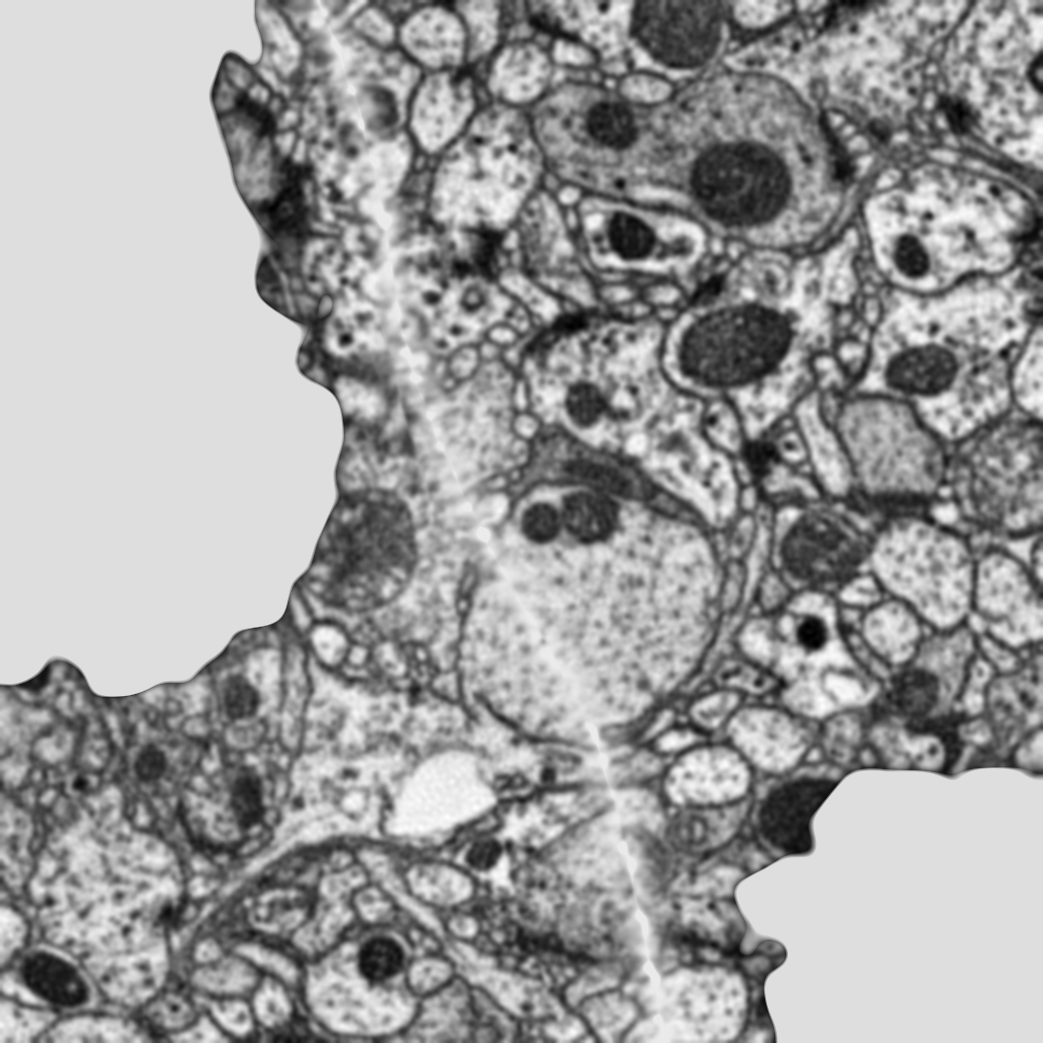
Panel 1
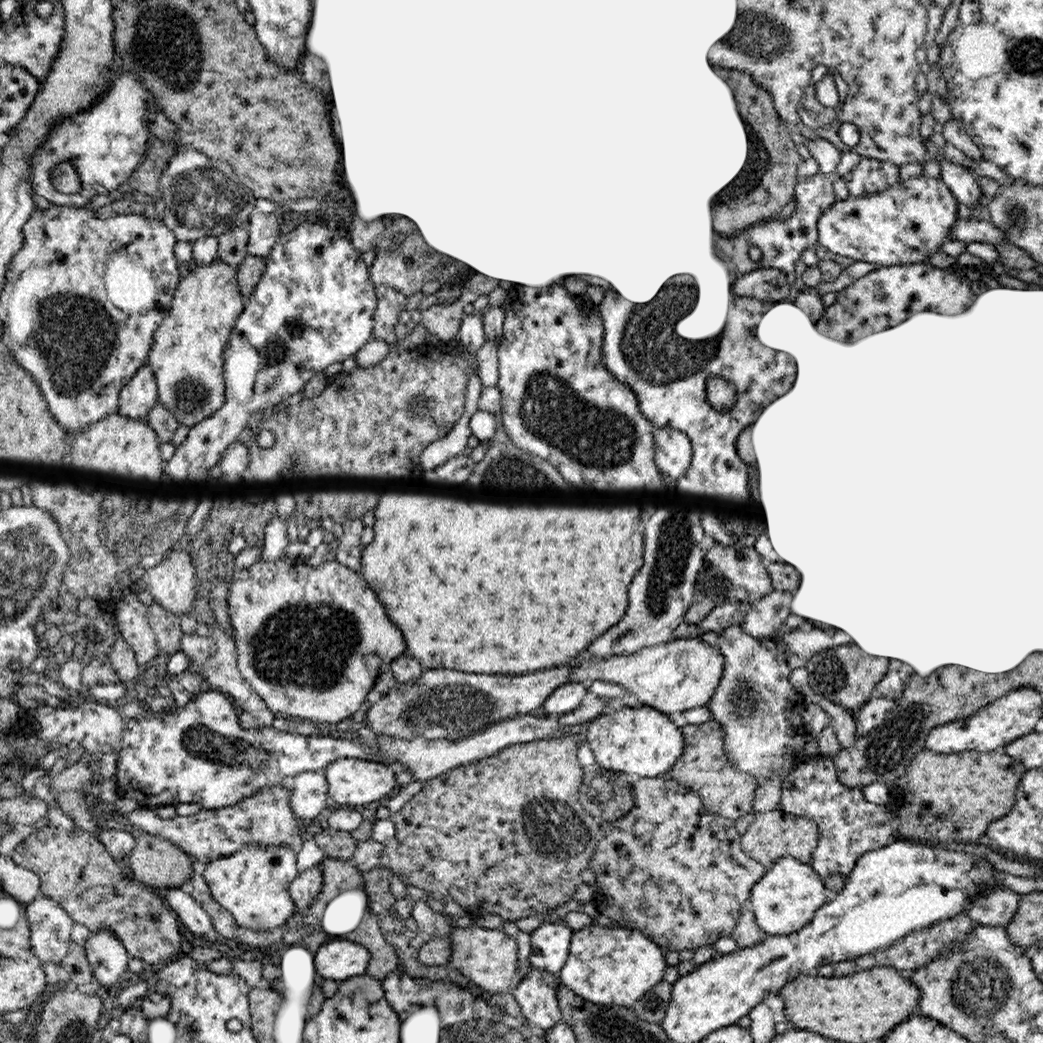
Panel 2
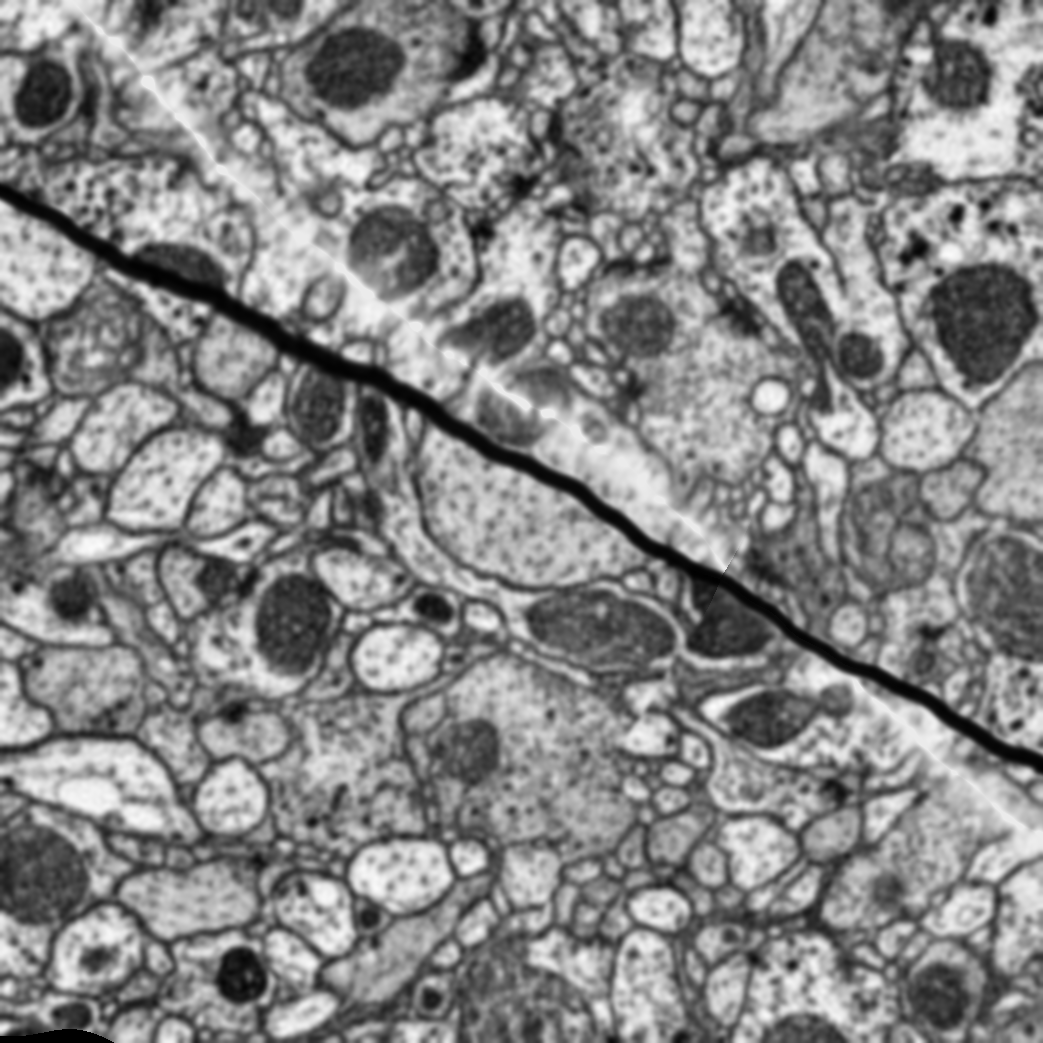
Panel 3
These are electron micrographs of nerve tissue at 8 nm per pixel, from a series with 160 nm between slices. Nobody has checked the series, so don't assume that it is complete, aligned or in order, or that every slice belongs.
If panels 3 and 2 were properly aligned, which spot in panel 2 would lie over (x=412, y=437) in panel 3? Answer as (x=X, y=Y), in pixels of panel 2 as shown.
(x=642, y=520)

